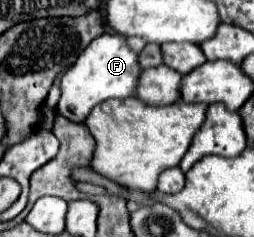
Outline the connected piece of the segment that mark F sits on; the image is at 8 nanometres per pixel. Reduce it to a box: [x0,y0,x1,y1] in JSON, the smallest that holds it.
[58,34,142,122]

